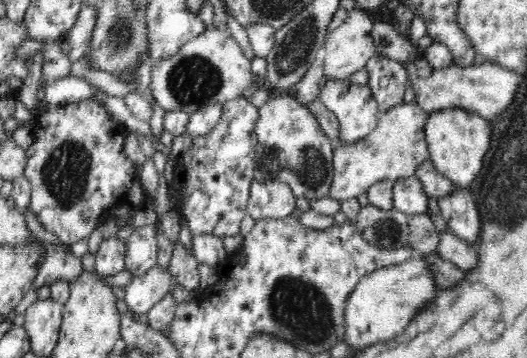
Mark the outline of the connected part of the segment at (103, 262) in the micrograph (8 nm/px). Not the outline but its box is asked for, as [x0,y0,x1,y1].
[95,237,127,278]

